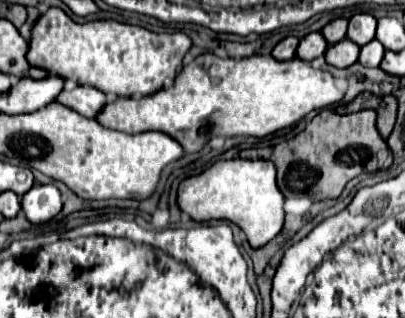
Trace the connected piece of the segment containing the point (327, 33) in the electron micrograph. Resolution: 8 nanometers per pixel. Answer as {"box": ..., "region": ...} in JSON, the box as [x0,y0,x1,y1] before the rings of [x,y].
{"box":[322,18,348,44],"region":[[[336,18],[322,28],[322,36],[326,38],[328,44],[336,44],[336,42],[346,38],[346,28],[348,28],[348,20],[346,18]]]}

